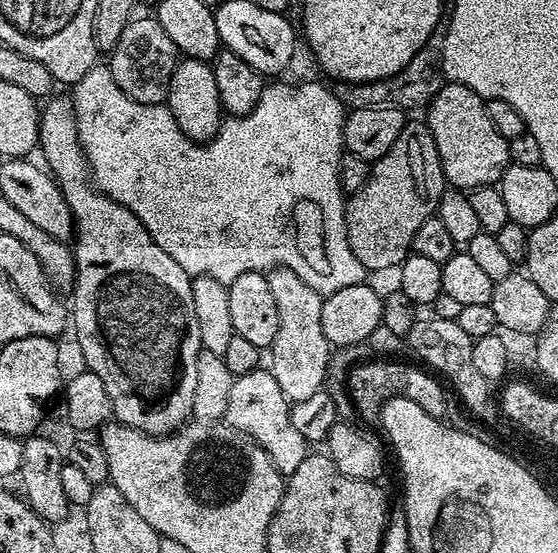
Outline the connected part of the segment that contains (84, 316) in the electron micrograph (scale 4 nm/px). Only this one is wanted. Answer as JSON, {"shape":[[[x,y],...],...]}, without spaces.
{"shape":[[[54,95],[44,102],[41,109],[39,153],[45,156],[46,162],[44,161],[44,164],[49,172],[53,174],[57,185],[63,191],[63,199],[67,199],[69,210],[73,212],[75,242],[77,241],[77,245],[72,246],[75,280],[71,290],[71,296],[73,296],[73,305],[71,301],[71,329],[77,332],[77,345],[81,348],[82,359],[85,360],[84,368],[88,372],[99,375],[99,379],[103,379],[103,388],[107,391],[107,399],[111,399],[111,417],[116,424],[133,427],[135,431],[143,431],[152,437],[168,437],[169,434],[176,433],[182,425],[193,417],[191,399],[195,396],[195,375],[197,374],[195,363],[202,347],[199,339],[199,319],[195,319],[195,299],[191,299],[191,287],[193,286],[191,274],[183,267],[179,267],[179,263],[175,263],[175,259],[171,259],[171,255],[167,255],[167,251],[163,251],[163,247],[159,247],[153,242],[147,227],[143,227],[143,223],[139,223],[139,219],[134,213],[127,211],[127,207],[123,207],[123,203],[115,203],[115,199],[111,199],[106,193],[100,192],[97,186],[93,184],[89,174],[89,160],[85,158],[85,152],[79,143],[73,102],[68,96]]]}

